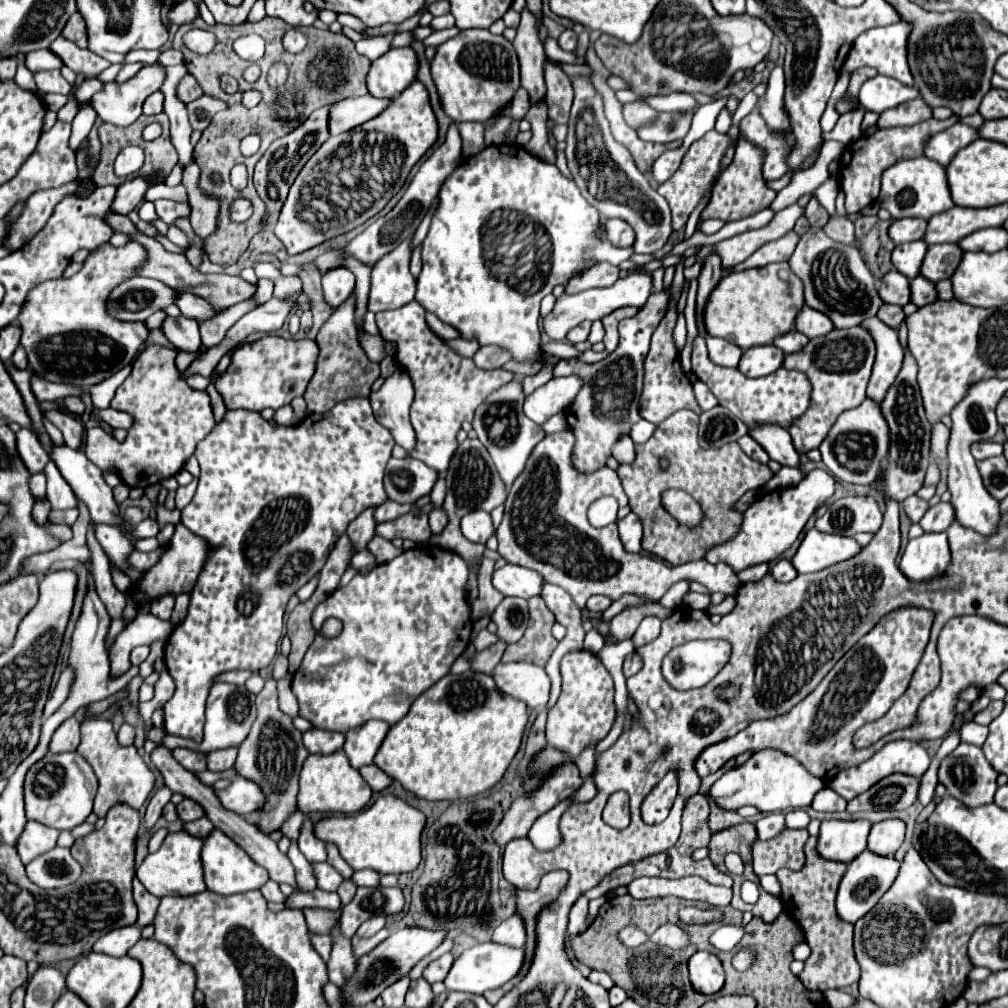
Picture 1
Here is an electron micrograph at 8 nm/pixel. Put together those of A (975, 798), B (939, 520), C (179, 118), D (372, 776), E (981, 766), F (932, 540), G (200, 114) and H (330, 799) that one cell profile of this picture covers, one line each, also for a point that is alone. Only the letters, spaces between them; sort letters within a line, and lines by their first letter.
A E
B
C
D
F
G
H

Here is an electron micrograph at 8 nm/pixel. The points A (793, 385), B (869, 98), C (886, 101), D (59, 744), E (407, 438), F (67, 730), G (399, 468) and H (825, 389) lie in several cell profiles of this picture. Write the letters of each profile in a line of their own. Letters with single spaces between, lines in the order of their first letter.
A
B C
D F
E
G
H

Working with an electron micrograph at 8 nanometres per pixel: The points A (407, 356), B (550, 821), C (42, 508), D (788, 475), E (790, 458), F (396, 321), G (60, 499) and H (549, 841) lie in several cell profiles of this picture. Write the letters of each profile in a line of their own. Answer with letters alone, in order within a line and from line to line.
A F
B H
C
D
E
G

